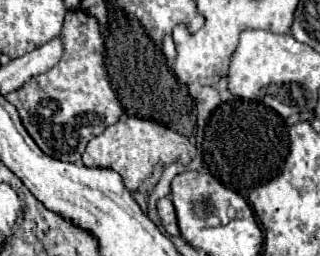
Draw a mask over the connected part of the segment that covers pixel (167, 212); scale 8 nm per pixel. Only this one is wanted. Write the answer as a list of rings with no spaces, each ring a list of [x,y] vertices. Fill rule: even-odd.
[[[162,197],[158,201],[158,213],[160,213],[160,219],[162,219],[162,225],[164,225],[166,233],[172,235],[172,237],[180,237],[178,221],[176,221],[176,211],[174,211],[174,205],[172,205],[170,197]]]

